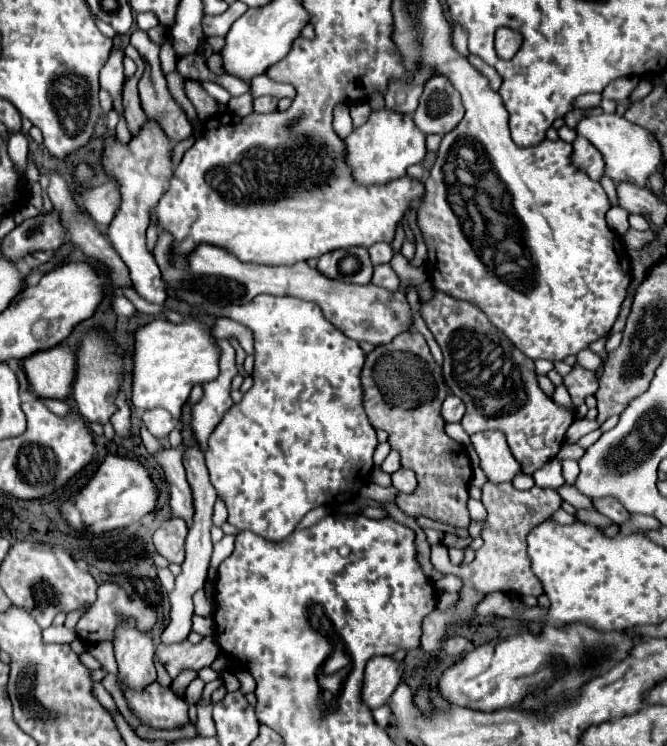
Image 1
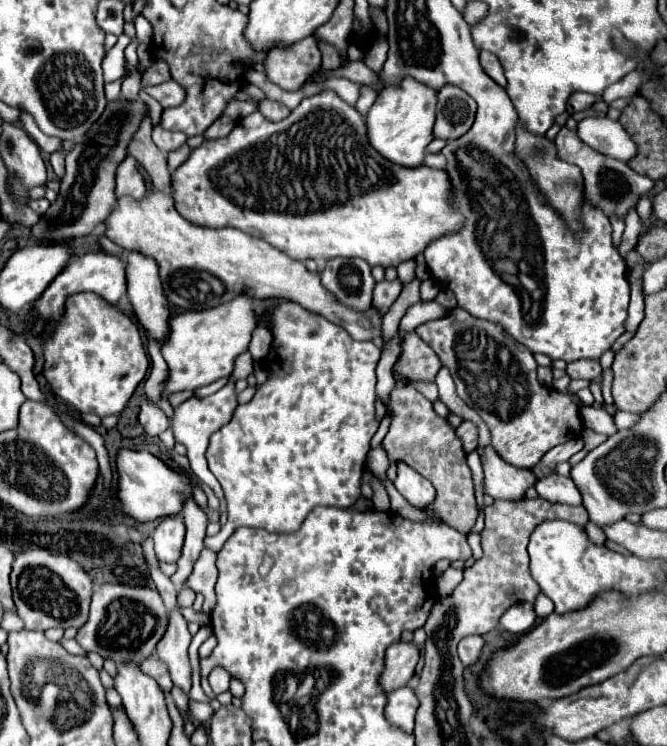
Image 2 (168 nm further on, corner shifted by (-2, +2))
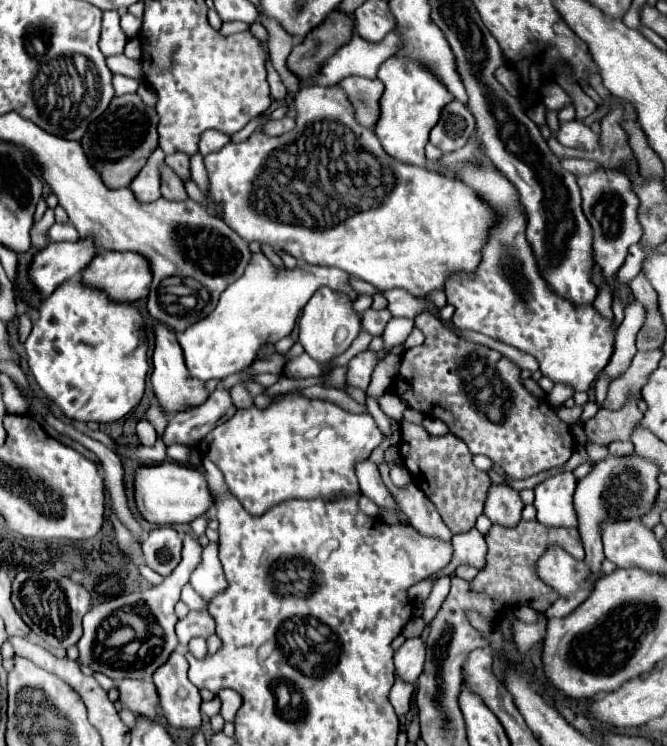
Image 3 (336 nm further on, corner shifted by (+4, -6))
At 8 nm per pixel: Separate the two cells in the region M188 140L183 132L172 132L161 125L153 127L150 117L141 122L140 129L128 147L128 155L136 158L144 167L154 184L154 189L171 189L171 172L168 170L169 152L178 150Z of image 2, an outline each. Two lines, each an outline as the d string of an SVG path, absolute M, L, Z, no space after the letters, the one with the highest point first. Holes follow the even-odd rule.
M147 116L141 122L140 129L128 147L128 155L136 158L144 167L154 184L154 189L171 189L171 172L168 170L168 157L153 141L153 125Z
M161 125L153 127L153 141L166 155L178 150L186 143L186 140L188 140L188 136L183 132L172 132L162 128Z

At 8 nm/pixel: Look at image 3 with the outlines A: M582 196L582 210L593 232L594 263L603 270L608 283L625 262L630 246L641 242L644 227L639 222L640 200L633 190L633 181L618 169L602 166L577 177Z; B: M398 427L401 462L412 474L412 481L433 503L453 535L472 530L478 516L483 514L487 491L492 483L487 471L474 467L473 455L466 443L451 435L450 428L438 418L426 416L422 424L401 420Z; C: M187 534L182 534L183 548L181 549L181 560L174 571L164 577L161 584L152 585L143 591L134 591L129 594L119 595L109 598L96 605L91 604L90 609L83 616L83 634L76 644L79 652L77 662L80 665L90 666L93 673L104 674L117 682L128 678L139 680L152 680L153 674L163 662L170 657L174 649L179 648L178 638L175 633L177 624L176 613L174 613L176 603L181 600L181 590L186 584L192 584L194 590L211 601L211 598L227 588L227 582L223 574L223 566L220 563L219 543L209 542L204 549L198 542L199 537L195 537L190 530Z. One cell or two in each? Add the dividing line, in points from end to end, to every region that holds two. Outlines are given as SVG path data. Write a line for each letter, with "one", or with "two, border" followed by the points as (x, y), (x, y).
A: one
B: two, border (421, 424), (433, 435), (449, 434)
C: two, border (203, 549), (199, 562), (190, 574), (189, 582)

